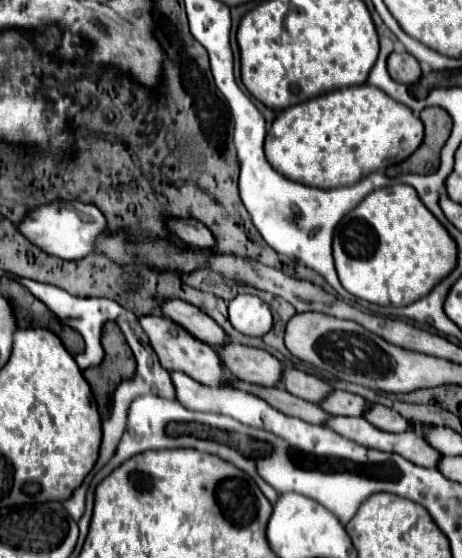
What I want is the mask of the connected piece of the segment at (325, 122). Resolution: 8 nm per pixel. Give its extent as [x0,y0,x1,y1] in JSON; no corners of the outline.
[265,85,423,187]

